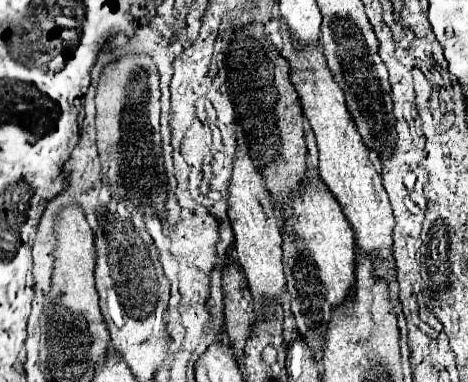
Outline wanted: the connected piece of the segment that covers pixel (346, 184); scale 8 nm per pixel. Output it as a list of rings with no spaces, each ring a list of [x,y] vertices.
[[[282,24],[280,32],[284,38],[282,56],[288,58],[288,62],[290,62],[292,82],[300,94],[304,114],[308,116],[312,130],[316,134],[316,140],[318,140],[320,178],[324,180],[324,184],[330,188],[330,192],[334,194],[334,198],[342,206],[342,212],[354,230],[356,246],[360,248],[360,252],[364,256],[368,256],[372,260],[372,276],[386,282],[388,294],[390,294],[390,306],[396,312],[400,302],[396,298],[398,282],[396,282],[396,266],[394,266],[394,258],[392,258],[392,254],[394,254],[394,240],[392,240],[394,216],[392,216],[392,208],[390,208],[386,190],[382,186],[382,178],[376,172],[374,164],[370,162],[366,146],[362,144],[362,138],[358,138],[352,116],[350,116],[346,102],[344,102],[344,94],[338,88],[338,84],[334,84],[332,72],[328,70],[328,64],[326,64],[326,58],[322,56],[322,52],[320,50],[310,52],[310,56],[306,56],[306,60],[302,60],[298,56],[298,52],[294,52],[294,48],[290,48],[290,36],[286,36],[284,24]]]

